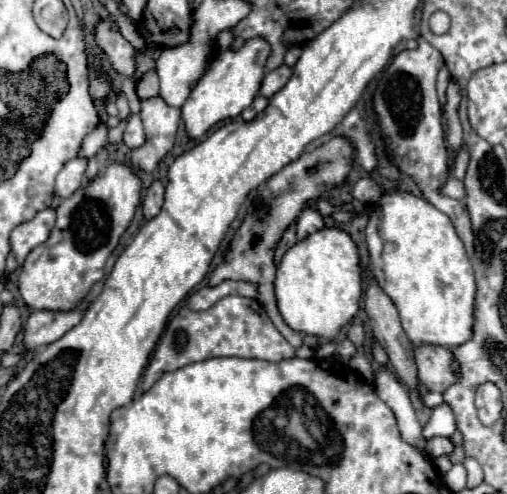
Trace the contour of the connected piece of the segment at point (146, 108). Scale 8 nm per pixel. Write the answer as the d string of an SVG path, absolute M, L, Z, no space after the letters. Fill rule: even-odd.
M160 96L142 100L140 118L146 132L146 142L132 150L132 162L146 172L152 172L166 152L174 146L176 132L180 126L180 114L170 108Z

